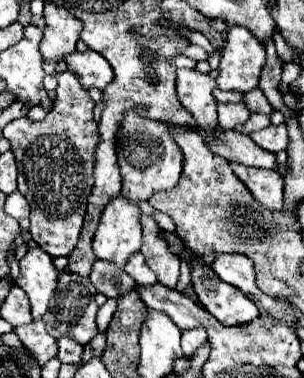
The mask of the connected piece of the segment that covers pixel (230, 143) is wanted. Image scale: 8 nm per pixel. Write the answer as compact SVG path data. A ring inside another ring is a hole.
M223 129L223 143L207 145L213 153L221 155L227 161L237 161L247 167L261 169L277 169L277 159L269 151L263 151L249 135L243 135L235 129Z

